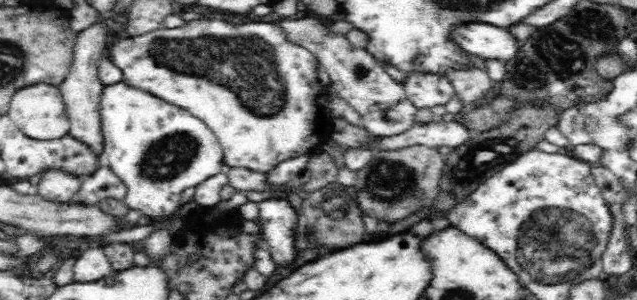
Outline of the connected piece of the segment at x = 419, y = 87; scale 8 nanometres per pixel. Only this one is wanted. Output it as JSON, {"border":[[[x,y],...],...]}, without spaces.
{"border":[[[408,75],[405,92],[418,108],[444,106],[454,98],[454,88],[446,77],[434,75]]]}

